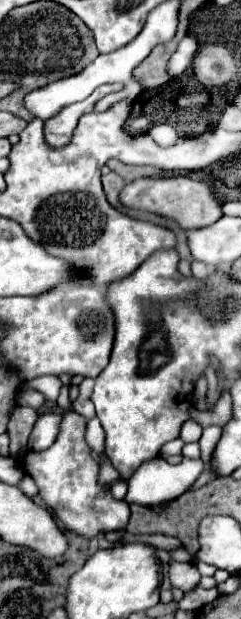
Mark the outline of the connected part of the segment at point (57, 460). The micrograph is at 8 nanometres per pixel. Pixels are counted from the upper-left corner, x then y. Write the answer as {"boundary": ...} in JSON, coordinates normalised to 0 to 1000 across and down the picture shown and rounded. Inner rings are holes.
{"boundary":[[[290,666],[257,679],[241,711],[174,730],[116,727],[91,737],[91,753],[116,769],[141,772],[158,785],[158,801],[183,808],[191,821],[307,863],[373,872],[407,863],[465,856],[515,856],[539,840],[539,821],[523,808],[481,808],[456,795],[456,785],[407,775],[415,753],[382,740],[382,727],[349,711],[365,675]]]}

